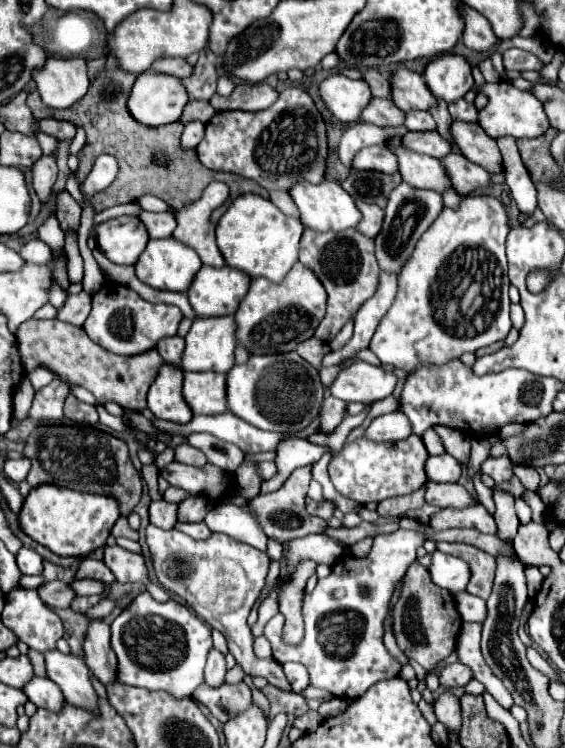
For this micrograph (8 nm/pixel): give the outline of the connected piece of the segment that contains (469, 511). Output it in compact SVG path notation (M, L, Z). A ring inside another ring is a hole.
M479 502L467 508L441 508L431 516L429 526L437 532L447 528L475 528L483 534L495 534L493 516Z

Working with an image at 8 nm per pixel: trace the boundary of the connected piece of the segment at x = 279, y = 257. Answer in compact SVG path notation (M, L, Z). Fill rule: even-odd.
M257 194L239 196L217 224L217 246L231 268L239 268L251 278L265 276L271 282L281 282L297 262L303 224L283 214L271 200Z

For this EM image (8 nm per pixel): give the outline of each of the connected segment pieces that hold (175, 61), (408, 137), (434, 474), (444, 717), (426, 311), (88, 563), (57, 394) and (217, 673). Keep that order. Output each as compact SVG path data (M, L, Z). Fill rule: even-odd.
M163 58L163 60L155 62L151 66L151 70L171 74L171 76L177 76L177 78L187 78L187 76L193 74L193 66L187 64L185 58Z
M435 130L433 132L407 132L403 138L403 146L411 148L419 154L439 158L439 160L451 152L451 142Z
M439 454L439 456L429 456L425 472L427 472L427 478L433 482L457 482L463 470L453 456Z
M449 690L441 692L433 704L437 720L443 722L449 730L459 732L461 730L461 704L459 698L453 696Z
M461 196L459 208L443 208L439 218L419 238L415 252L399 274L399 290L393 306L383 316L377 332L371 340L371 350L383 364L415 372L419 366L443 366L445 362L459 358L465 352L477 352L479 348L491 346L505 340L511 330L509 320L509 278L505 258L505 238L509 234L509 216L505 206L495 196ZM469 294L469 310L463 310L463 302Z
M91 558L83 560L83 564L77 570L77 578L93 578L93 580L101 580L105 584L111 584L115 580L111 570L107 570L107 566L101 560L91 560Z
M53 380L49 386L41 388L35 394L29 416L37 418L37 422L47 422L47 424L63 420L63 400L67 394L69 394L67 386L59 380Z
M211 650L205 666L205 684L211 688L219 688L225 682L225 656L219 650Z

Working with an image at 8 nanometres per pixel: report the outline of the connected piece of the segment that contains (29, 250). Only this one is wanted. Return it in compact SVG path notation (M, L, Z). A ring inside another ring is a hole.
M31 238L29 242L25 242L19 254L25 262L33 262L33 264L47 264L51 262L51 256L53 256L51 248L39 238Z

